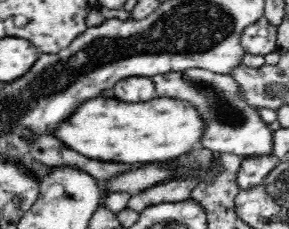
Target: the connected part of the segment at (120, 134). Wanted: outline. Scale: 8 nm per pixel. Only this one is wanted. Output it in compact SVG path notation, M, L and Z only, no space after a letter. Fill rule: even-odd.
M101 97L87 100L67 120L61 122L53 136L65 143L67 147L92 160L102 162L121 162L139 166L147 163L165 163L187 156L198 148L205 134L205 119L197 107L169 97L157 97L147 102L128 103L114 97Z

